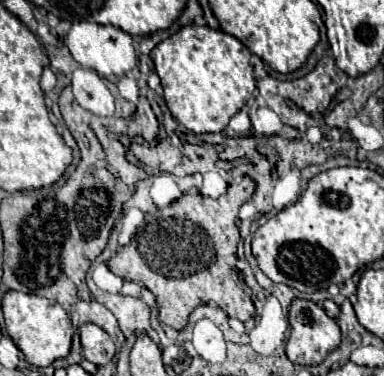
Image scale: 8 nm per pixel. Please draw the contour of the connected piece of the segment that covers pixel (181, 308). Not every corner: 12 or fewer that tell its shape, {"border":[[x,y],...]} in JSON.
{"border":[[254,181],[148,213],[108,261],[180,331],[208,301],[248,321],[238,209]]}

